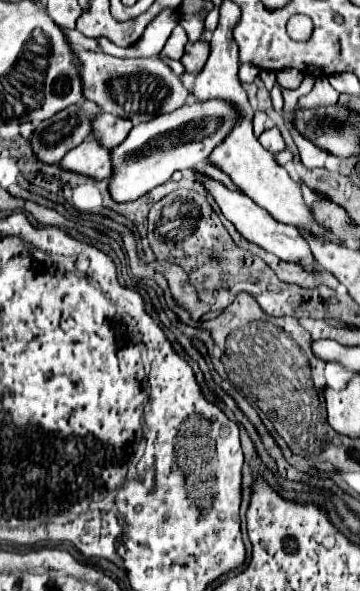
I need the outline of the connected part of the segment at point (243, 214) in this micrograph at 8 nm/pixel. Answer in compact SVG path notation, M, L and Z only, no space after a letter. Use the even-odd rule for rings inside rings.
M194 168L190 170L190 174L192 174L192 176L204 186L204 190L216 200L216 204L218 204L220 210L222 210L222 214L236 226L236 230L238 230L246 240L258 244L260 248L264 248L266 252L276 254L276 256L282 258L282 260L300 262L306 270L314 270L314 268L316 268L316 264L314 264L314 260L312 260L312 256L310 256L310 248L308 248L308 244L304 242L304 238L300 236L300 232L298 232L296 226L274 220L264 208L258 208L246 194L236 192L236 190L230 190L230 188L224 186L220 180L214 180L214 178L206 176L206 174L200 174L200 172L194 170Z

